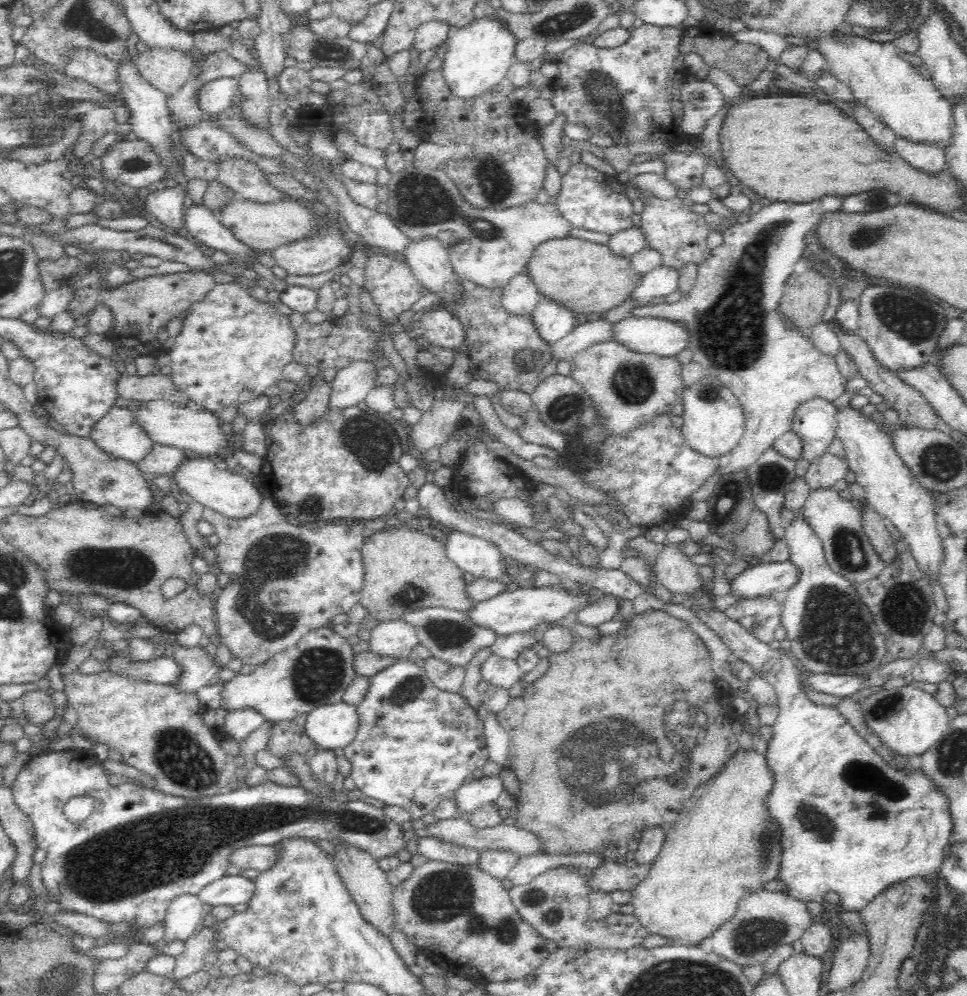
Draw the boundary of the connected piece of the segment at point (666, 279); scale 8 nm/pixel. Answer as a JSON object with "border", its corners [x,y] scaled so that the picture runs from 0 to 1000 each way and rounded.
{"border":[[[683,264],[671,271],[664,279],[664,285],[654,295],[654,300],[668,306],[670,303],[685,302],[693,293],[702,289],[704,270],[699,267]]]}

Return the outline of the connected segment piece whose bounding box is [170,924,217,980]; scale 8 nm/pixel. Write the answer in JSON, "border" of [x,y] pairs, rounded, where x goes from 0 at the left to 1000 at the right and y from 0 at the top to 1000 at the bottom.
{"border":[[[206,930],[189,945],[189,955],[182,960],[182,972],[178,977],[178,984],[190,982],[209,973],[210,964],[215,954],[221,953],[224,937],[218,930]]]}

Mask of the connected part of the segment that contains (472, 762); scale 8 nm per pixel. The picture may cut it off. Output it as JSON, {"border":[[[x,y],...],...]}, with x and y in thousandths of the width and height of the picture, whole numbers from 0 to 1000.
{"border":[[[416,662],[406,669],[399,671],[397,674],[390,675],[385,679],[385,687],[372,707],[369,707],[370,716],[372,716],[371,731],[366,743],[359,747],[355,752],[355,757],[362,763],[364,767],[363,780],[367,785],[370,793],[373,793],[377,799],[386,801],[398,806],[401,809],[413,809],[421,812],[424,817],[424,823],[434,823],[440,817],[448,816],[453,807],[458,803],[466,803],[469,795],[474,790],[478,789],[479,783],[488,778],[490,773],[499,771],[499,768],[506,763],[506,753],[504,752],[502,742],[502,731],[498,721],[494,717],[493,711],[478,696],[474,694],[465,694],[464,692],[456,692],[449,688],[431,665]]]}

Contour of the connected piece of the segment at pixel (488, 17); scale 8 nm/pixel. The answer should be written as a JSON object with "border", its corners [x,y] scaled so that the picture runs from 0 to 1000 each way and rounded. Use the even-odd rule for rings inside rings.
{"border":[[[510,9],[501,16],[488,17],[484,24],[469,27],[462,43],[464,48],[458,56],[460,80],[467,91],[476,97],[494,96],[520,82],[533,62],[537,37],[531,32],[527,21]]]}

